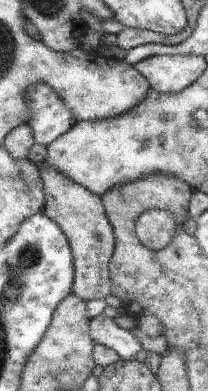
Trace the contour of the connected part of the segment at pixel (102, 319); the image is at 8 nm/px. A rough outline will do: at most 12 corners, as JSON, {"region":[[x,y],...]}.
{"region":[[104,313],[90,319],[95,344],[122,360],[143,348],[132,332]]}

